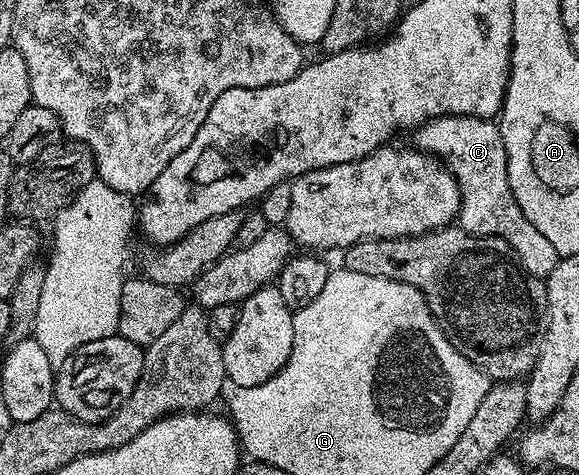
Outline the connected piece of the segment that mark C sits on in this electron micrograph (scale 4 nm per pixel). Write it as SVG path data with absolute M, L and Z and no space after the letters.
M446 114L443 118L431 118L429 122L423 122L413 134L413 145L417 149L456 171L464 195L460 211L462 229L469 234L494 234L497 238L508 240L518 251L526 270L539 276L551 274L560 261L560 251L528 221L514 199L508 147L499 123L471 114Z

